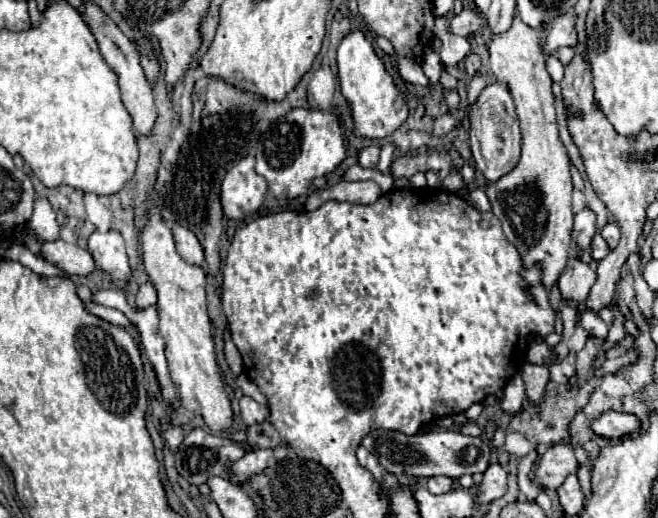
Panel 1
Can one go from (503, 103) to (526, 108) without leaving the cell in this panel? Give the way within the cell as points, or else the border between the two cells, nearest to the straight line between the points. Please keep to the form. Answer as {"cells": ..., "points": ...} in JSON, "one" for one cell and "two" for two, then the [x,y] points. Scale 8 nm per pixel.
{"cells":"two","points":[[491,182],[496,182],[503,178],[505,174],[512,172],[513,168],[518,166],[522,152],[522,134],[513,97],[506,84],[496,81]]}

